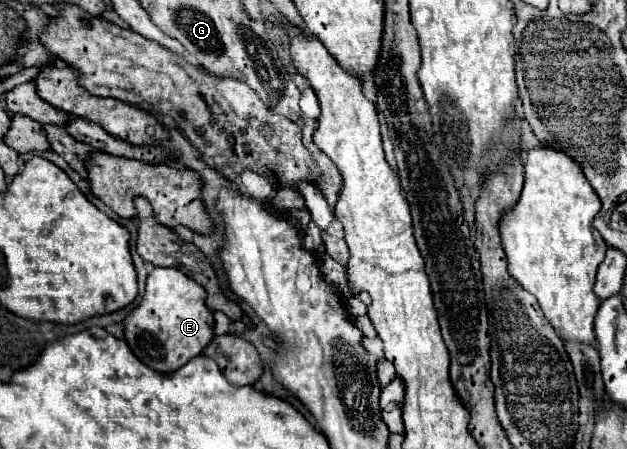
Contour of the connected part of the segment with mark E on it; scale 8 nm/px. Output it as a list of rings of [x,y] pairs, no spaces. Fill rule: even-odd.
[[[151,269],[141,305],[125,319],[125,339],[147,367],[171,373],[203,353],[213,337],[213,311],[205,305],[205,289],[179,269]]]

